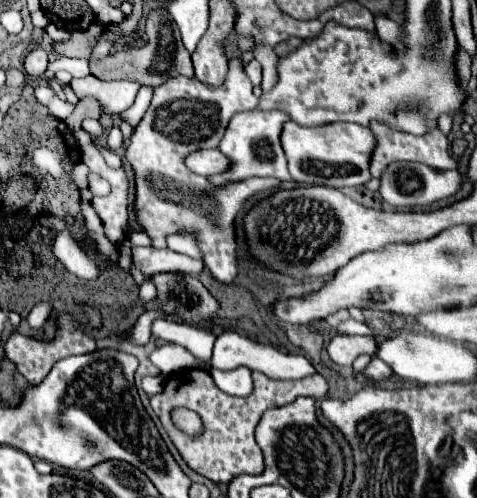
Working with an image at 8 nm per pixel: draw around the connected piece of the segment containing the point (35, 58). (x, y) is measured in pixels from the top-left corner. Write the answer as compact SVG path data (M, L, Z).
M35 48L35 50L31 50L31 52L25 56L23 66L25 66L25 72L27 72L29 76L35 76L35 78L37 78L37 76L43 76L45 70L47 70L47 66L49 66L49 56L47 56L45 50Z

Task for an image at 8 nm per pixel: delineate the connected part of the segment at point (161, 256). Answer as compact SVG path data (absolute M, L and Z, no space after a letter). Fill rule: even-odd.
M131 248L131 262L137 270L141 270L145 276L153 276L157 272L189 272L199 274L203 270L203 262L177 254L169 248L157 250L157 248Z

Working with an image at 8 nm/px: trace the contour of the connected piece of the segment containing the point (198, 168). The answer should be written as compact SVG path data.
M197 150L185 158L185 166L199 176L211 176L225 172L225 168L229 168L229 160L225 160L219 150Z

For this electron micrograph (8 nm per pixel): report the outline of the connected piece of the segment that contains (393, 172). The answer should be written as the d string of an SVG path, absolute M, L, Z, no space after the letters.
M395 162L381 174L379 194L393 206L427 206L441 198L453 196L461 186L461 174L457 170L433 170L419 162Z

